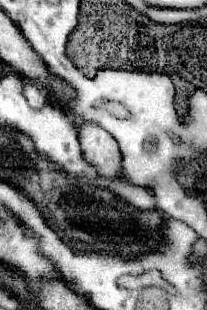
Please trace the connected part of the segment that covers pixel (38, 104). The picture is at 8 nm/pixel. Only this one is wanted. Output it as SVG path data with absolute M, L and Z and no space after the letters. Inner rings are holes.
M26 82L26 84L22 86L22 92L24 92L24 96L26 96L30 108L34 108L34 110L40 110L42 106L48 104L46 92L44 92L40 86L36 86L34 82Z

